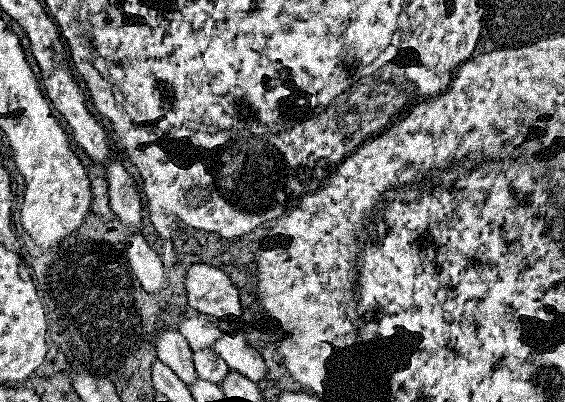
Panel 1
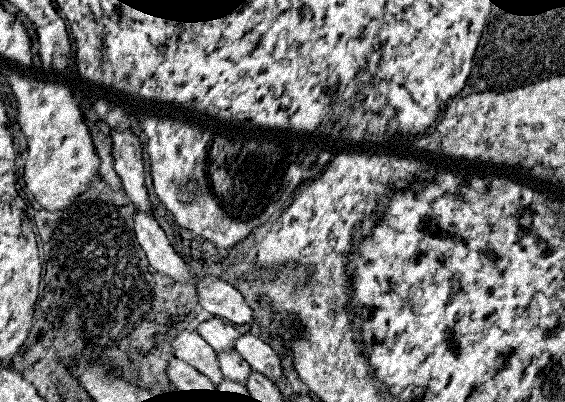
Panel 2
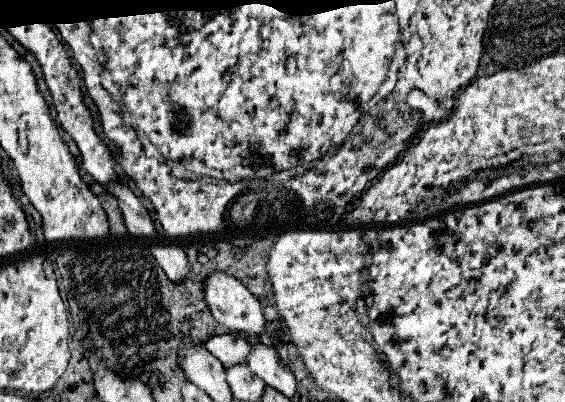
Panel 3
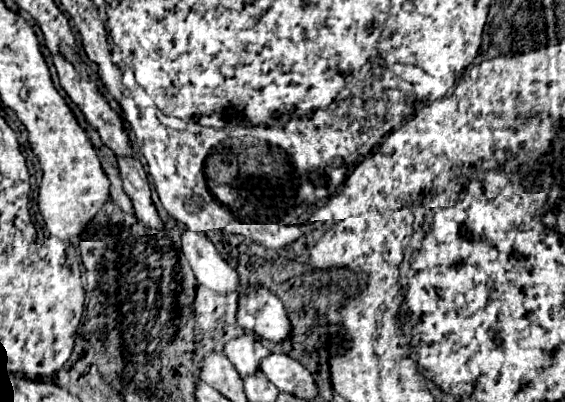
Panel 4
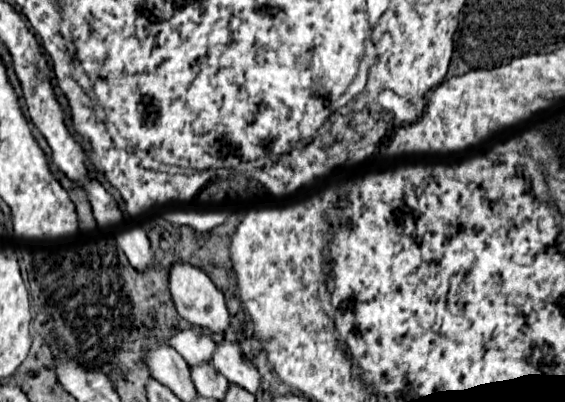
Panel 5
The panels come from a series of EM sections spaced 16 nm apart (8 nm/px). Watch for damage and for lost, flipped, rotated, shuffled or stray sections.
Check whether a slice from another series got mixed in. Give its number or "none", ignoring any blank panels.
none

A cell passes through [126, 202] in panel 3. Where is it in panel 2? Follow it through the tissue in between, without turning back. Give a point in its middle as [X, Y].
[129, 164]

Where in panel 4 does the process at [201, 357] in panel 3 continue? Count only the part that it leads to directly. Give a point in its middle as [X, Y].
[216, 372]

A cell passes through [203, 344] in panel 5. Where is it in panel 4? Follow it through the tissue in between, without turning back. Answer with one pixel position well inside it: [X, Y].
[247, 355]

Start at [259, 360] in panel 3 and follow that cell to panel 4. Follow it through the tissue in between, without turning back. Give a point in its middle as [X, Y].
[283, 371]

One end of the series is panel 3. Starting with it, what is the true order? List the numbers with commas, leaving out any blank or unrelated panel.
3, 5, 1, 2, 4

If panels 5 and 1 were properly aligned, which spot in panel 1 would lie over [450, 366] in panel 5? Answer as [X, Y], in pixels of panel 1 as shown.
[461, 383]

